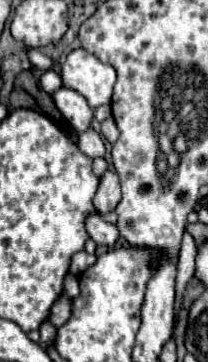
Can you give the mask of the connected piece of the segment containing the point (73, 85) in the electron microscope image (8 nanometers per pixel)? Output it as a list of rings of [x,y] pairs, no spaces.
[[[75,49],[61,65],[61,79],[65,87],[81,93],[95,109],[111,101],[115,69],[107,63],[101,63],[85,49]]]

